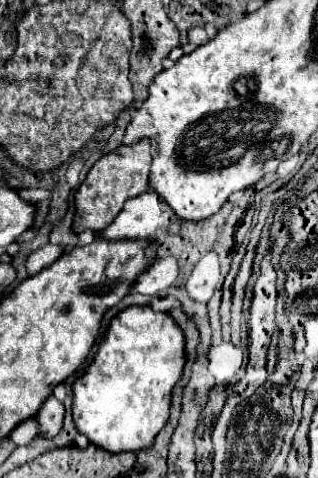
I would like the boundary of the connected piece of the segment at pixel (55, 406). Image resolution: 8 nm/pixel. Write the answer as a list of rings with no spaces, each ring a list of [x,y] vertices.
[[[54,395],[48,397],[48,401],[44,401],[44,405],[40,407],[36,419],[40,423],[42,437],[48,437],[48,439],[56,437],[62,429],[62,421],[64,421],[64,403],[60,403]]]

